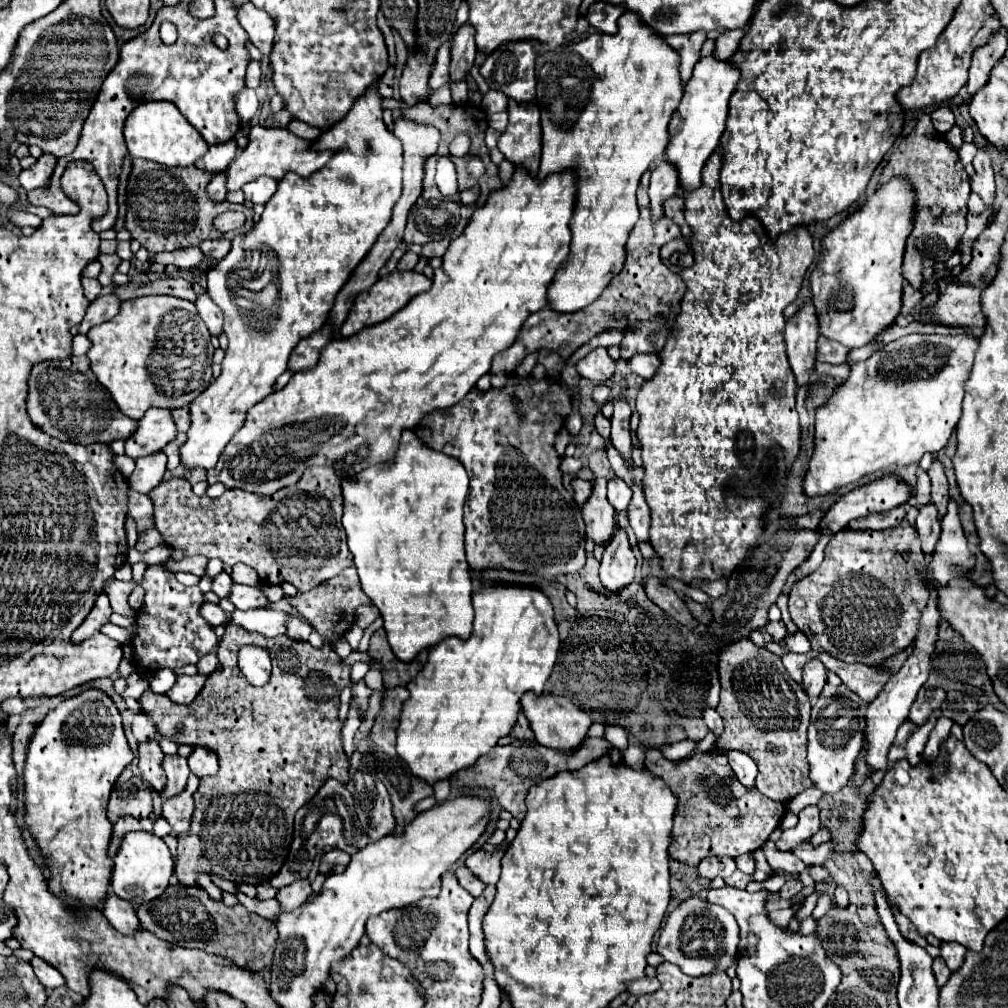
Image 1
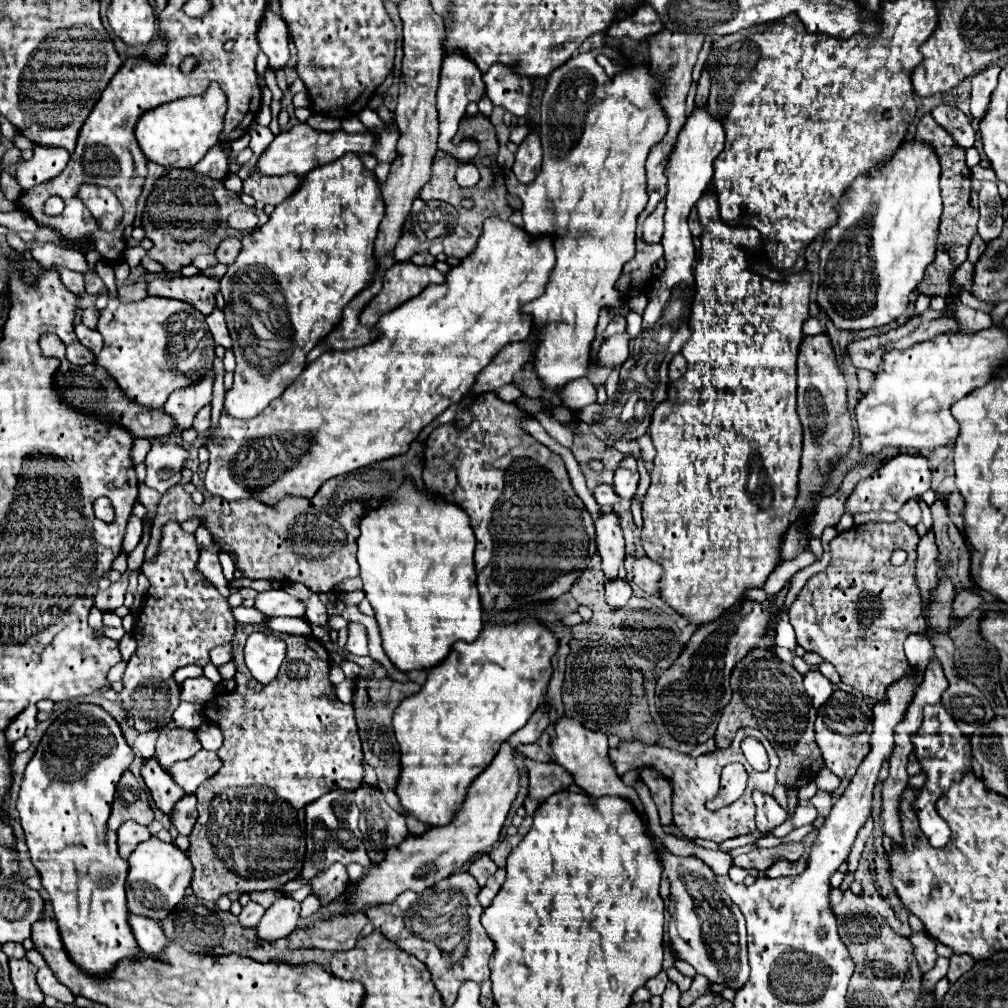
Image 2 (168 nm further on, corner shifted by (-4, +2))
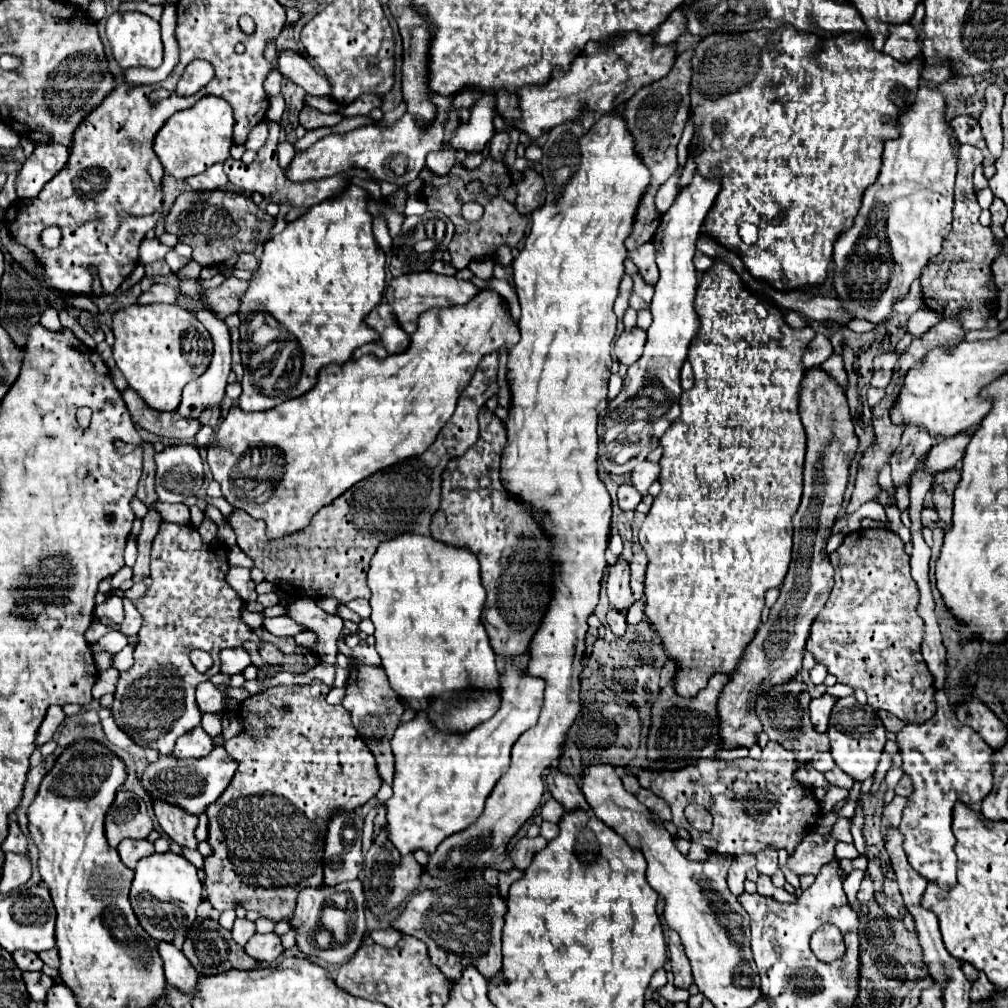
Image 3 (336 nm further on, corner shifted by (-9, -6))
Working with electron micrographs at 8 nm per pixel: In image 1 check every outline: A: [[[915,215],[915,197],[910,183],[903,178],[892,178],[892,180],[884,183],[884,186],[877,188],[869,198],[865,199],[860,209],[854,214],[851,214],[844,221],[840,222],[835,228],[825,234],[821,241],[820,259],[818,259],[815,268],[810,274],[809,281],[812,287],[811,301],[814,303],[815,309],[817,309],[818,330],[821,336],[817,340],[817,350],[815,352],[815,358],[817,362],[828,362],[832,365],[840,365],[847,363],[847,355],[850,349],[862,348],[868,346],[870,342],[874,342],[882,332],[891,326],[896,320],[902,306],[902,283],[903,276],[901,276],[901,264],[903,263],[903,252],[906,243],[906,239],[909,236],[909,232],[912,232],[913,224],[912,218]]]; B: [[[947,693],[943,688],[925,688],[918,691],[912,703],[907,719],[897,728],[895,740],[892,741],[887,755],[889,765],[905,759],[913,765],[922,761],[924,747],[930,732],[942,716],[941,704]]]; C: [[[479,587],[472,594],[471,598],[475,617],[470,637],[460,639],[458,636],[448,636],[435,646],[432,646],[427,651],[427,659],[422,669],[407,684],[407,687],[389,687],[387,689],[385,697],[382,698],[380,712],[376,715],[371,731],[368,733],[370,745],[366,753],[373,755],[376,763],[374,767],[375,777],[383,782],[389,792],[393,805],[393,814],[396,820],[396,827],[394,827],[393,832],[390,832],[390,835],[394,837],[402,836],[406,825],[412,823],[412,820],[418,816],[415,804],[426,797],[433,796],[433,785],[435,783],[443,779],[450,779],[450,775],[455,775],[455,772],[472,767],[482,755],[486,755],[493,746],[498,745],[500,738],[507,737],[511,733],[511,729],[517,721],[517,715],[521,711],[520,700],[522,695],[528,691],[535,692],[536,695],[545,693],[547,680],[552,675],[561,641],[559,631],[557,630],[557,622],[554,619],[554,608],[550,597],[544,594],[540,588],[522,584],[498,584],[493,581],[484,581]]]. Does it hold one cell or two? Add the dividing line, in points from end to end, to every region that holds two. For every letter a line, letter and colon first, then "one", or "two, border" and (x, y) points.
A: two, border (821, 336), (823, 335), (842, 343), (849, 349)
B: two, border (940, 707), (936, 707), (922, 723), (915, 723), (907, 719)
C: two, border (407, 687), (408, 696), (396, 726), (395, 750), (413, 774), (432, 785)

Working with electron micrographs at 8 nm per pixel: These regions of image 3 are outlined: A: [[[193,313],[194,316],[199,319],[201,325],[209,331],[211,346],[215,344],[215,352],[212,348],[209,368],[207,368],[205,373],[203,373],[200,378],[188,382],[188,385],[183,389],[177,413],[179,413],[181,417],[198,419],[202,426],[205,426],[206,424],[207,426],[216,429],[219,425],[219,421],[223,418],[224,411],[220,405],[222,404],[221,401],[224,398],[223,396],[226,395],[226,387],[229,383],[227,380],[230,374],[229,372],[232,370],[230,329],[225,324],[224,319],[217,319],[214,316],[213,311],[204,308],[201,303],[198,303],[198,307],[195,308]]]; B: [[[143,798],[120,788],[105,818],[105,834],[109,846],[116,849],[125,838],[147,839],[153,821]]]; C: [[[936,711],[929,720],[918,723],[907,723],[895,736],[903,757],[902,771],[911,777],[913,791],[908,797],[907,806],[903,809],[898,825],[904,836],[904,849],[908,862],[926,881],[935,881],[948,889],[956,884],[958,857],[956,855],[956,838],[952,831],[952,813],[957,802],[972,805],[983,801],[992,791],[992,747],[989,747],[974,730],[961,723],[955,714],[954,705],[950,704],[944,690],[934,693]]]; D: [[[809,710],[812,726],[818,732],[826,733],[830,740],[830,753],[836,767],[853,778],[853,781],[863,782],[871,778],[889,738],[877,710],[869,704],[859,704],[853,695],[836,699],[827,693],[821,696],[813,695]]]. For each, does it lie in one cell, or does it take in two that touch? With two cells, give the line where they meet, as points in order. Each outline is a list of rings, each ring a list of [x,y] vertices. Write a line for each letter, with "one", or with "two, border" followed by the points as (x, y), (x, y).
A: two, border (219, 406), (209, 406), (198, 419)
B: one
C: one
D: two, border (836, 699), (830, 709), (826, 732)

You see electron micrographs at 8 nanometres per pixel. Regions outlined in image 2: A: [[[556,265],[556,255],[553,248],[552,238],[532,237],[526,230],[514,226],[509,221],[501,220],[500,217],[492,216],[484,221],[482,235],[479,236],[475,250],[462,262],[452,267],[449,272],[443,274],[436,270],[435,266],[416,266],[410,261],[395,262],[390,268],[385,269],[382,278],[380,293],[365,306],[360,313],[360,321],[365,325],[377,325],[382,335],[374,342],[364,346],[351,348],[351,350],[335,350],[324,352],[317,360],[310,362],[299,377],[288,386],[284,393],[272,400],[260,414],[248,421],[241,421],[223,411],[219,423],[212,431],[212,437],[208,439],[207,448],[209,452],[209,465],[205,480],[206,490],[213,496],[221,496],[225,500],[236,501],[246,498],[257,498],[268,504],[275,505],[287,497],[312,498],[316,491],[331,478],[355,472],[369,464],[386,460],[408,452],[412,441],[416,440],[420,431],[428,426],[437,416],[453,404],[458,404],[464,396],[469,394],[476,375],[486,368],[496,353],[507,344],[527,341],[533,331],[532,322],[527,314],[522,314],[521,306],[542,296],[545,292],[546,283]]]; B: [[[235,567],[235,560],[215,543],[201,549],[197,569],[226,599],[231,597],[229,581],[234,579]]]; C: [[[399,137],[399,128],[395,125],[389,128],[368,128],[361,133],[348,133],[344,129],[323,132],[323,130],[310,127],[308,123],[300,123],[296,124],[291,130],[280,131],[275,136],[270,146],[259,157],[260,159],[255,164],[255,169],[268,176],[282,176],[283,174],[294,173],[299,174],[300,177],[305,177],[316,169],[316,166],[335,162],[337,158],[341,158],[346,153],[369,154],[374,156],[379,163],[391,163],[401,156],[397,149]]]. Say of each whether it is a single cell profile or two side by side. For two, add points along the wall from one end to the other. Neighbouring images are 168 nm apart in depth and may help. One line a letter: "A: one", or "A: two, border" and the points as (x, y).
A: two, border (445, 274), (442, 283), (428, 284), (415, 296), (386, 312), (377, 324)
B: two, border (221, 550), (217, 554), (217, 560), (223, 575), (229, 580)
C: one

